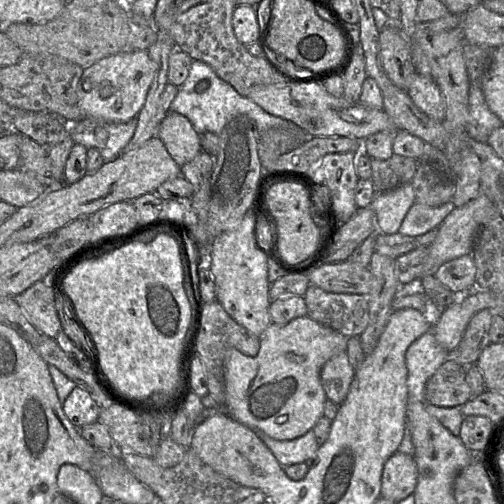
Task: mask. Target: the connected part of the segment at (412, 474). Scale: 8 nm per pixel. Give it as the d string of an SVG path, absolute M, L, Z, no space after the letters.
M397 451L384 465L380 495L398 503L414 493L417 482L418 468L415 458Z

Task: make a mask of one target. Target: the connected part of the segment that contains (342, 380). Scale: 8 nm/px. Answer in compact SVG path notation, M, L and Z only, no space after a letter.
M343 351L323 366L320 378L326 393L327 399L337 405L345 400L356 371L351 366L346 351Z

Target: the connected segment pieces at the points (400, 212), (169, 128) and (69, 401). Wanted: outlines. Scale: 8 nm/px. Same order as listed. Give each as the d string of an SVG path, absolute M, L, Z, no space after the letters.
M410 182L384 192L377 192L370 207L375 214L376 233L397 233L408 210L415 202Z
M169 111L166 114L157 136L179 167L192 161L202 150L199 133L188 118L177 112Z
M80 386L71 391L61 407L68 420L78 429L98 421L100 415L100 406Z

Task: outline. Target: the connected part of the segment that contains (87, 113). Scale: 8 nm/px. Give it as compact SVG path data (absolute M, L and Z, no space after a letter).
M133 50L105 57L83 70L77 95L85 118L124 123L137 117L154 77L147 50Z

